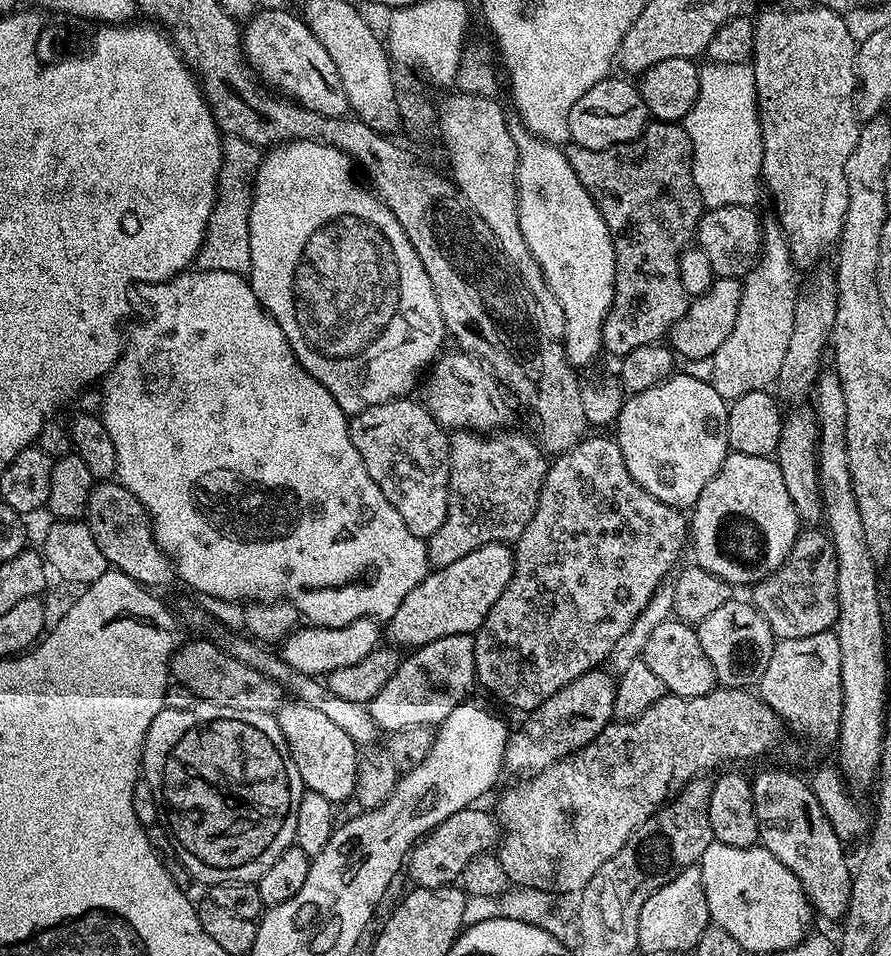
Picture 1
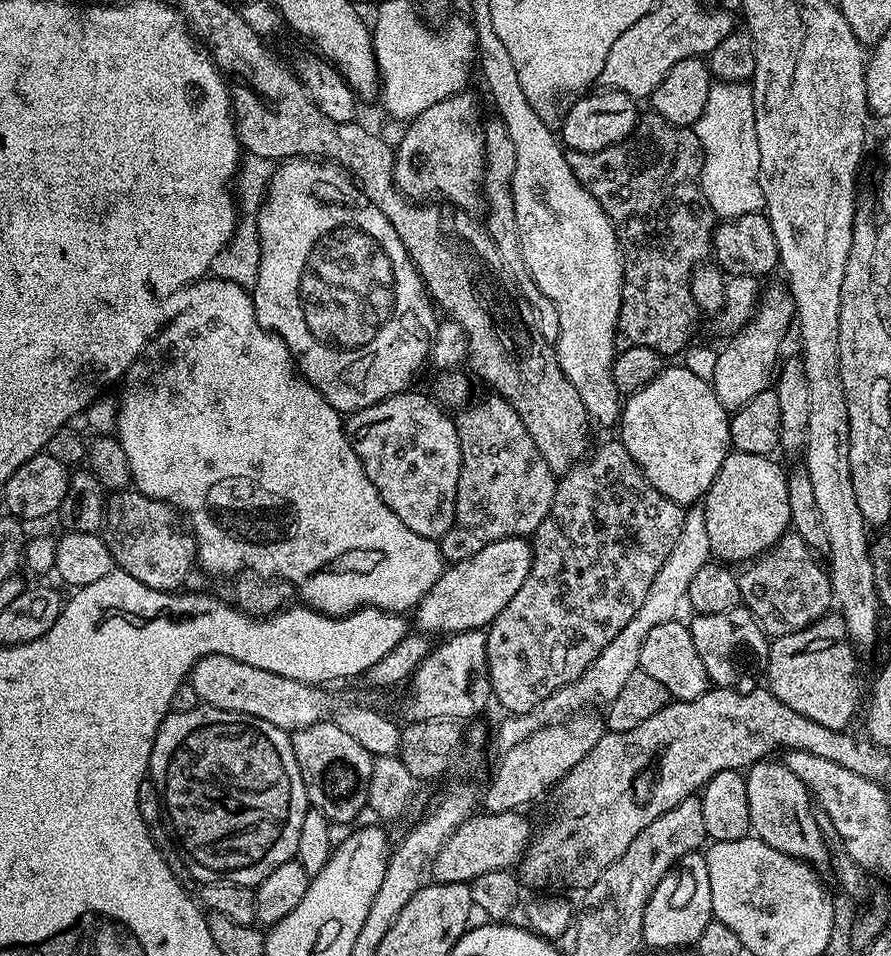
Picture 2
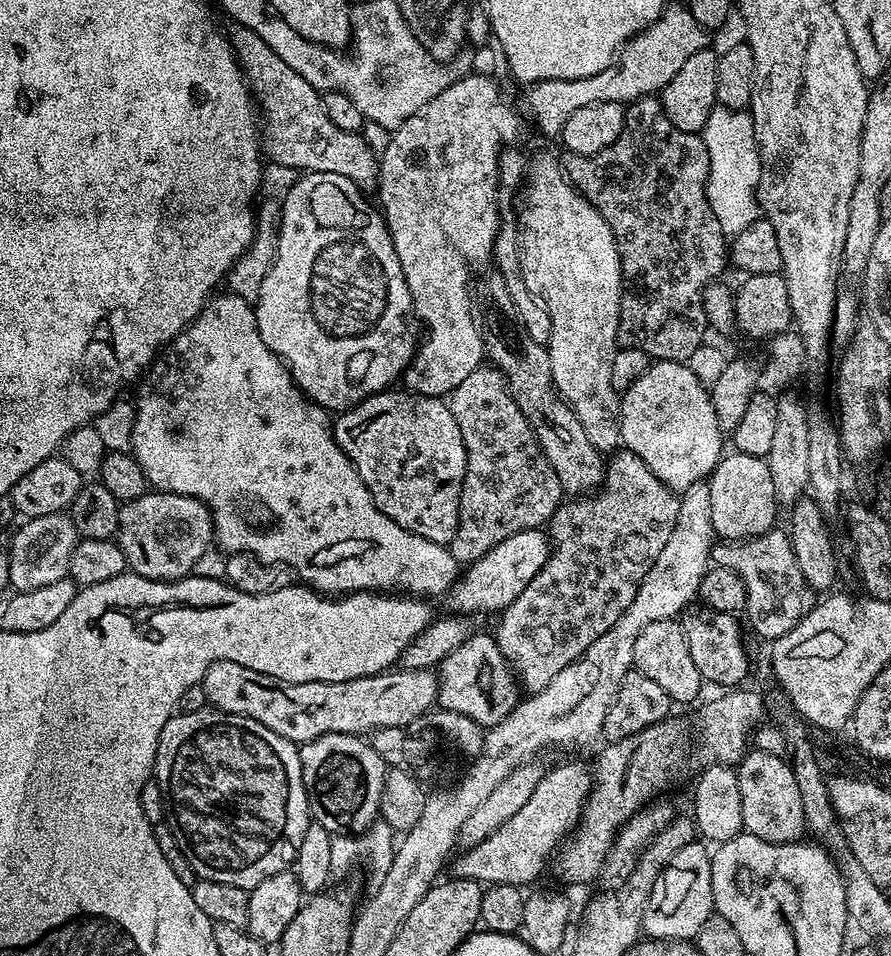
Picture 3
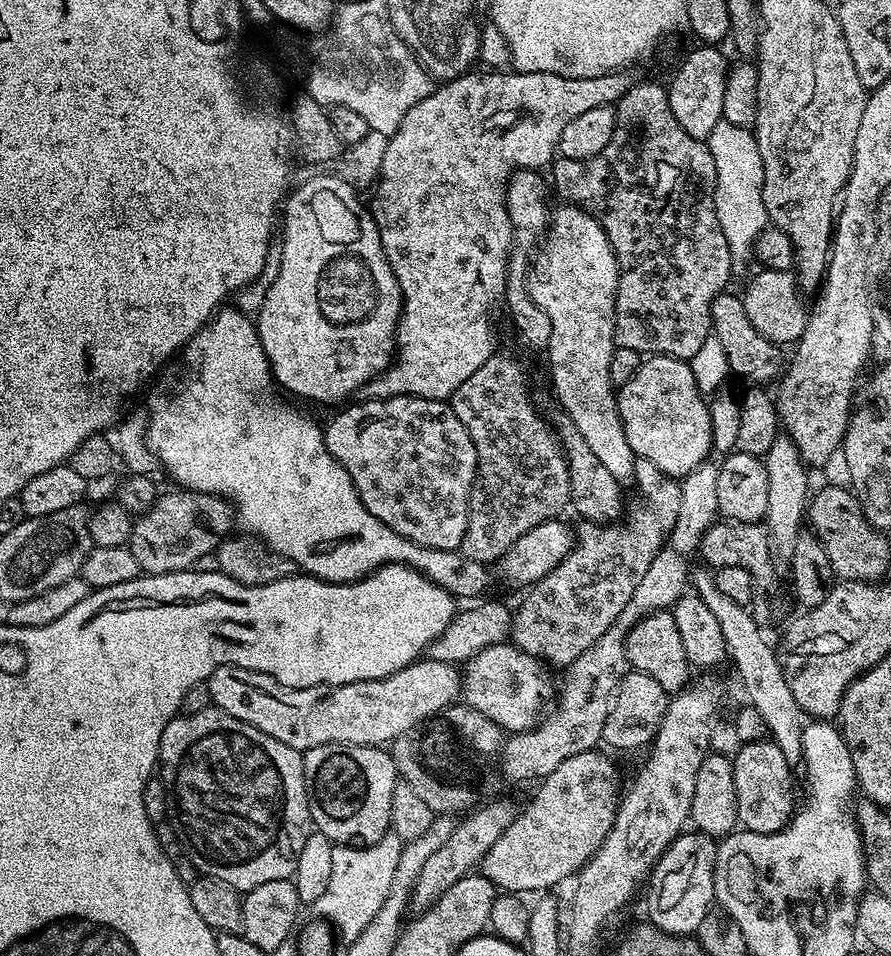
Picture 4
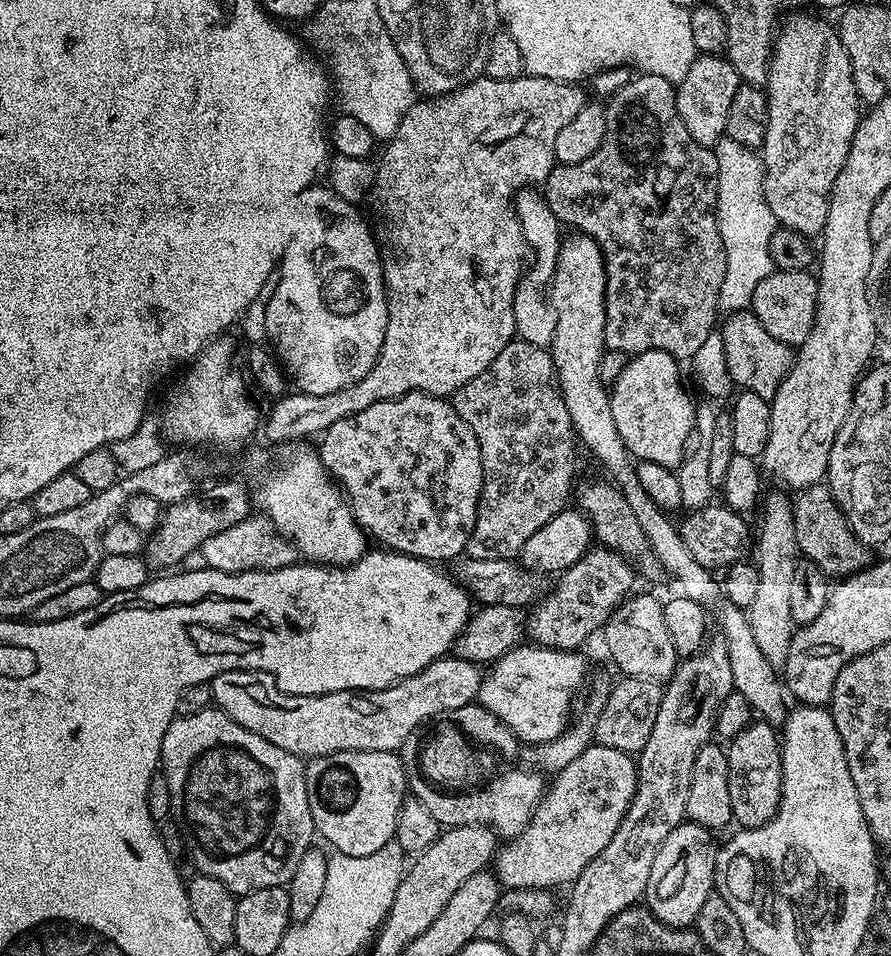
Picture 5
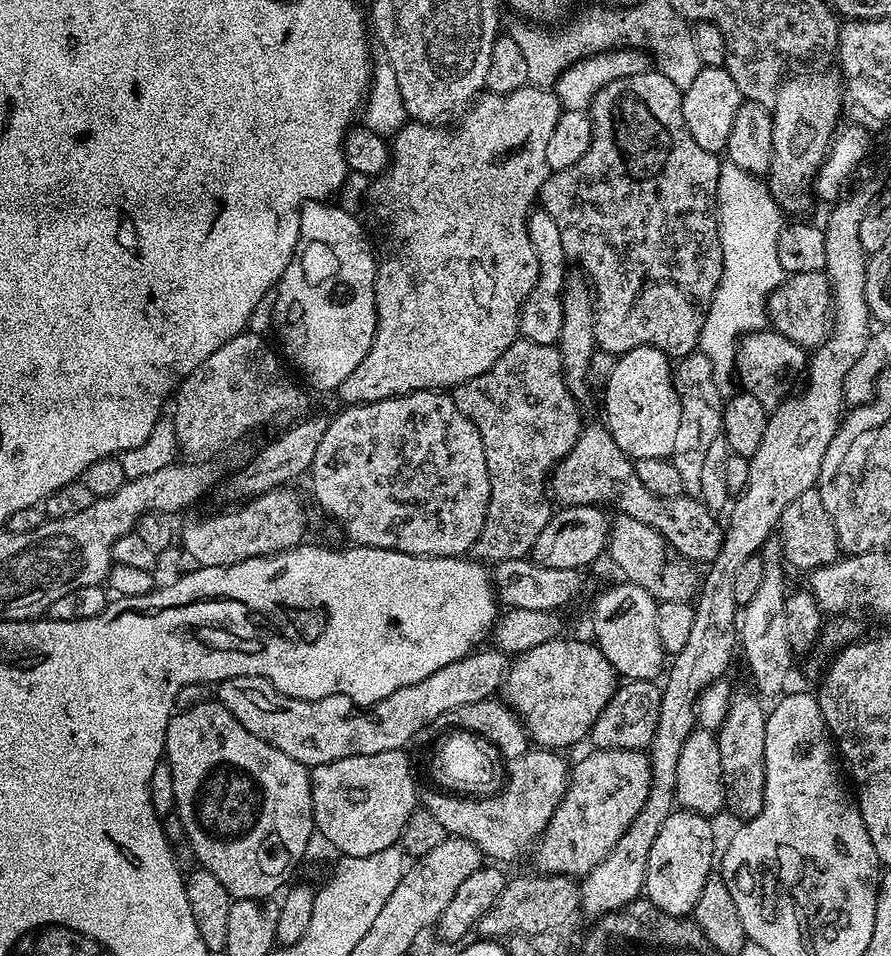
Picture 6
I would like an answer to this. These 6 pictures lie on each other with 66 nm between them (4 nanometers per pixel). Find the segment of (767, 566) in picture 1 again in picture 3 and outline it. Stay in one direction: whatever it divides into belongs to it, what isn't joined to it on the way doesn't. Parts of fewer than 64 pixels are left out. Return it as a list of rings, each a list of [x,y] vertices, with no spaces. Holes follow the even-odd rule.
[[[729,451],[721,455],[707,486],[710,490],[712,530],[721,541],[748,540],[752,536],[772,531],[777,523],[778,505],[774,494],[774,478],[770,478],[765,457]]]

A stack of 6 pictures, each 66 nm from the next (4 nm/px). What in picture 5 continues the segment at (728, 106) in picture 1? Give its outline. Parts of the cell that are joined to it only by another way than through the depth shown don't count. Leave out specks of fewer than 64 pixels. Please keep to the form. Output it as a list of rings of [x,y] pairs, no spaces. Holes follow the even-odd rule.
[[[727,138],[717,142],[718,186],[716,187],[716,221],[726,246],[726,278],[722,278],[720,308],[740,310],[754,298],[758,282],[774,270],[768,247],[778,227],[764,197],[764,162],[753,149]]]

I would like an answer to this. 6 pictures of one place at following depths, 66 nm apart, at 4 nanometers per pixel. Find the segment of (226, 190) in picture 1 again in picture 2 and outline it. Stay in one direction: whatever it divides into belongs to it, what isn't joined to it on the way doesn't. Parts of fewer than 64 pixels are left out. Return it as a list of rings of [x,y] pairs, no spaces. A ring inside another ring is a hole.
[[[245,155],[240,161],[240,171],[234,181],[234,200],[238,205],[238,219],[236,233],[232,241],[214,258],[211,275],[218,280],[229,280],[238,286],[251,289],[258,282],[258,270],[262,262],[262,246],[258,234],[256,217],[260,214],[260,206],[268,194],[268,184],[272,181],[274,173],[273,161],[257,156]]]

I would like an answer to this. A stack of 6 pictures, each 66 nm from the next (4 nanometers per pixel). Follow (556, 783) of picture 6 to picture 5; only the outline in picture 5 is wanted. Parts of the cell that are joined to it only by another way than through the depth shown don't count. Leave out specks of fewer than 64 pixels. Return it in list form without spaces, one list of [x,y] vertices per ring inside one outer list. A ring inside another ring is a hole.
[[[411,761],[405,763],[404,772],[408,775],[408,792],[415,799],[421,800],[426,810],[430,810],[430,814],[434,814],[434,818],[438,818],[438,822],[444,828],[487,824],[497,837],[511,838],[518,835],[530,822],[546,791],[545,777],[531,767],[523,767],[513,766],[495,780],[488,792],[472,797],[439,796],[439,793],[432,792],[431,787],[423,781],[418,767]]]

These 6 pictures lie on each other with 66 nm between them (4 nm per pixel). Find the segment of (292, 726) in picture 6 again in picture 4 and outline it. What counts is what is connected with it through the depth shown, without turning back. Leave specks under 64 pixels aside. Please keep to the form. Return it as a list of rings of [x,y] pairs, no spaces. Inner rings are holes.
[[[427,658],[415,660],[410,666],[377,680],[359,680],[349,684],[319,684],[309,688],[282,686],[274,678],[242,666],[218,666],[209,674],[208,693],[215,707],[226,714],[286,742],[286,746],[303,754],[314,746],[327,744],[357,744],[358,746],[388,746],[400,737],[407,737],[411,728],[419,729],[424,720],[445,711],[449,704],[457,703],[462,692],[462,672],[457,665],[434,662]]]

